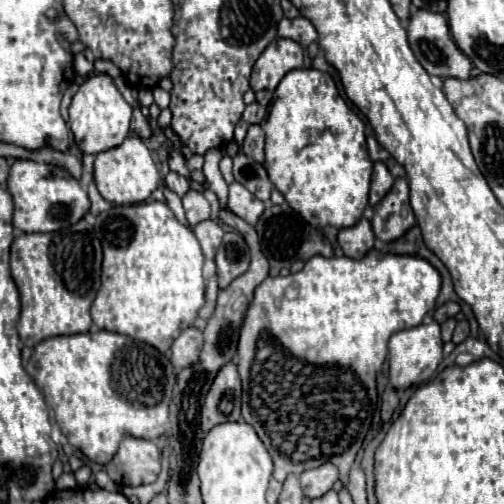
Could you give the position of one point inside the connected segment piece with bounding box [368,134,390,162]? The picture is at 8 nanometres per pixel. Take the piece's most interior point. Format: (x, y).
(377, 152)

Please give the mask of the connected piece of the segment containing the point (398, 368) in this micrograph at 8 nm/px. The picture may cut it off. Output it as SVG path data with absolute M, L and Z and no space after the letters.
M432 322L432 324L420 324L408 330L400 330L390 338L390 358L388 358L388 366L390 366L390 382L396 390L400 388L408 388L412 384L418 382L426 382L436 374L438 364L442 362L442 334L440 334L440 324Z

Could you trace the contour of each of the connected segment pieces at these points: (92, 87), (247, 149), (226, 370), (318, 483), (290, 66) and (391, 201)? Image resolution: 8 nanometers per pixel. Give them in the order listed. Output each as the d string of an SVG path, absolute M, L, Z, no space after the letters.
M92 74L74 94L70 104L70 128L74 140L84 154L98 154L102 150L118 146L130 132L132 106L124 100L122 92L116 88L108 74Z
M260 124L248 128L248 134L242 144L242 152L256 162L264 162L264 130Z
M228 362L220 368L202 406L202 432L206 434L220 422L240 420L240 376L236 364Z
M324 464L312 470L306 470L300 474L300 484L302 492L306 498L322 498L328 490L332 490L334 482L338 480L338 470L332 464Z
M274 40L258 58L252 70L252 90L276 90L280 80L296 68L304 66L304 46L294 40Z
M396 178L392 190L374 206L372 230L378 240L394 242L414 226L414 214L408 200L408 180Z

